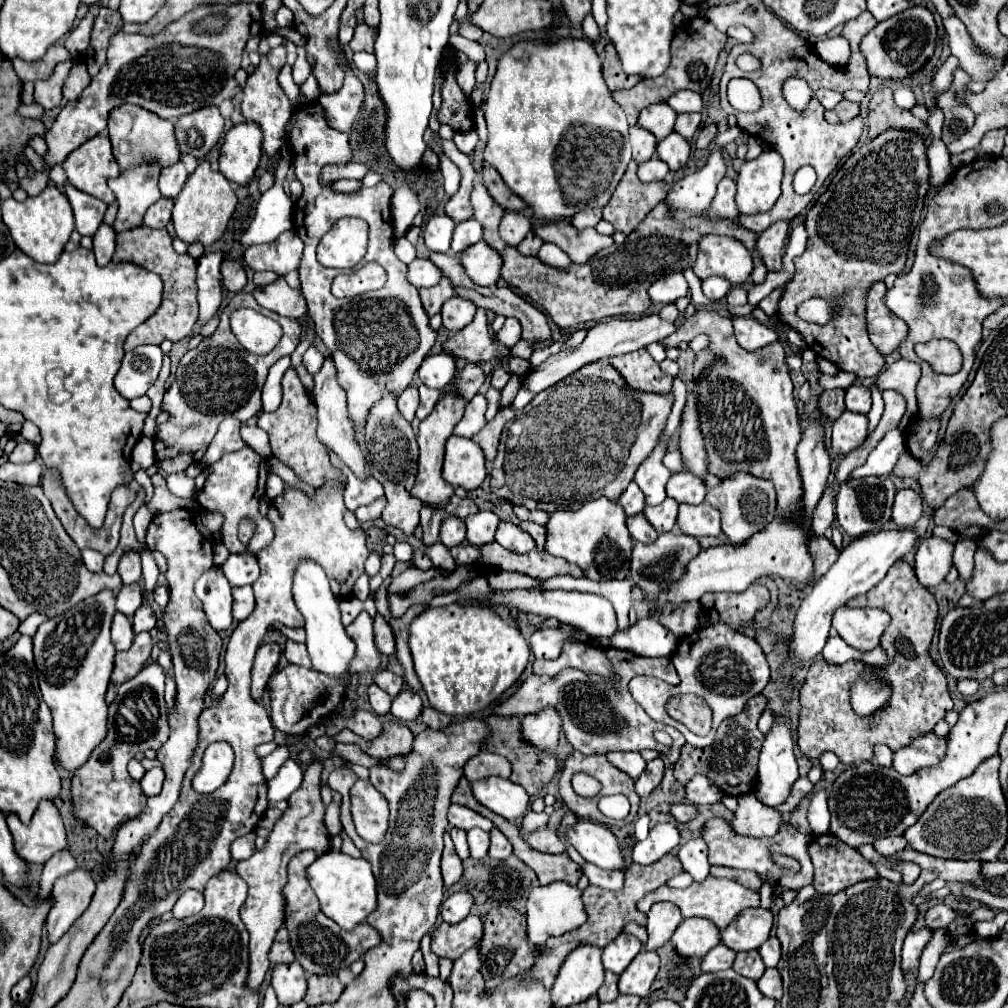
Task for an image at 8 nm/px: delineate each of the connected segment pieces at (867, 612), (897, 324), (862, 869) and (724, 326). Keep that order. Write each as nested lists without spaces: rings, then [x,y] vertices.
[[[838,607],[832,617],[832,627],[854,649],[868,651],[878,647],[882,633],[890,625],[890,615],[884,609],[852,609]]]
[[[874,283],[866,297],[866,323],[870,341],[882,355],[892,353],[906,335],[906,323],[900,317],[892,315],[892,311],[882,301],[884,291],[884,283]]]
[[[826,833],[826,835],[820,835],[816,837],[810,847],[808,847],[808,855],[814,863],[814,889],[818,895],[834,895],[838,891],[844,891],[860,881],[868,881],[868,879],[878,879],[878,871],[876,867],[866,861],[854,847],[848,847],[846,843],[842,843],[840,839],[836,839],[834,835]]]
[[[698,309],[698,313],[688,319],[676,333],[662,339],[660,345],[664,349],[678,349],[680,343],[690,343],[698,335],[708,335],[708,349],[712,353],[712,361],[706,363],[702,371],[702,381],[698,381],[696,397],[698,397],[698,415],[700,415],[700,431],[704,435],[704,447],[708,455],[708,471],[716,477],[724,479],[736,471],[748,471],[756,477],[764,477],[774,481],[776,495],[778,495],[778,513],[780,515],[796,515],[800,509],[800,475],[796,467],[796,447],[802,439],[802,429],[798,421],[796,401],[792,395],[792,381],[788,375],[786,365],[786,353],[780,341],[774,341],[772,345],[766,345],[758,351],[744,351],[740,345],[736,345],[732,323],[730,319],[722,319],[716,311],[710,309]]]

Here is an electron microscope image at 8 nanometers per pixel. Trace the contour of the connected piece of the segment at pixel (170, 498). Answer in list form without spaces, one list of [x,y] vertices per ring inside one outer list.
[[[158,471],[156,475],[152,475],[152,485],[154,485],[154,497],[148,503],[148,509],[152,513],[164,513],[164,511],[172,511],[172,509],[180,509],[180,507],[188,507],[188,509],[198,509],[196,503],[174,497],[168,489],[166,489],[166,481],[164,475]]]

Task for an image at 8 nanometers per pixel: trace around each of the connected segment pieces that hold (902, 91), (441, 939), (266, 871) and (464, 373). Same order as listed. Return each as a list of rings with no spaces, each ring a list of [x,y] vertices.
[[[900,87],[900,89],[896,89],[894,91],[894,101],[896,101],[896,105],[898,107],[902,107],[902,109],[912,109],[914,107],[914,93],[912,93],[912,89],[908,89],[908,87]]]
[[[468,915],[456,925],[440,923],[432,933],[432,951],[438,957],[458,959],[466,949],[474,947],[480,941],[484,927],[478,915]]]
[[[320,761],[308,765],[302,787],[288,799],[290,807],[284,811],[282,819],[274,825],[274,829],[266,841],[266,847],[262,851],[256,851],[250,859],[238,861],[238,865],[236,865],[236,873],[248,883],[248,897],[240,909],[240,917],[250,933],[250,965],[248,965],[246,987],[252,991],[256,991],[260,987],[260,983],[264,981],[264,975],[270,967],[270,961],[268,961],[270,945],[274,941],[276,931],[284,923],[282,887],[286,885],[288,861],[304,849],[314,849],[314,851],[318,851],[318,855],[328,851],[330,837],[322,823],[326,807],[320,799],[320,769],[322,769]]]
[[[466,363],[460,369],[460,375],[458,375],[458,381],[454,383],[454,387],[460,393],[466,393],[466,399],[472,399],[478,393],[478,389],[482,387],[484,381],[486,381],[486,375],[482,371],[482,365],[478,365],[478,363]]]

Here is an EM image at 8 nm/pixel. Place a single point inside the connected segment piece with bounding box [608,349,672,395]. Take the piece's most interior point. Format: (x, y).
(640, 371)

